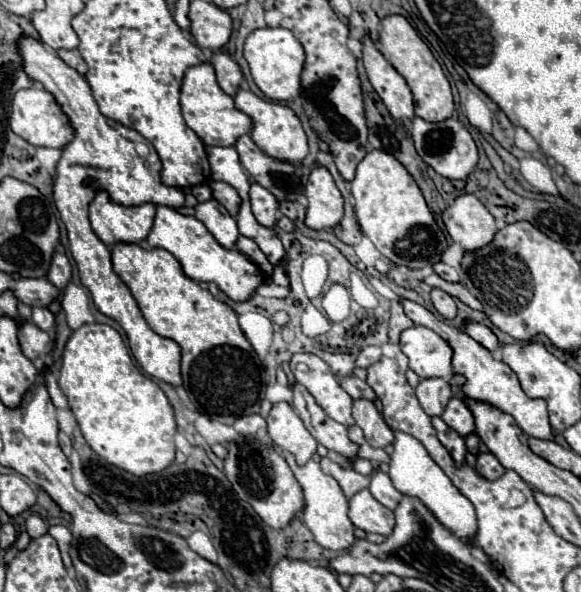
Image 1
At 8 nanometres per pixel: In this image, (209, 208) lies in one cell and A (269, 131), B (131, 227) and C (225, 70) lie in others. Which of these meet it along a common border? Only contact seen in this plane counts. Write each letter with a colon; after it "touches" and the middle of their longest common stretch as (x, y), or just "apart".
A: apart
B: apart
C: apart

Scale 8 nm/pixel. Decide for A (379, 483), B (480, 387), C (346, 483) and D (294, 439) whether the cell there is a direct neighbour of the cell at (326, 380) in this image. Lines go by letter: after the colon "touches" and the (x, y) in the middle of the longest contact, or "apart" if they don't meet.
A: apart
B: apart
C: apart
D: apart

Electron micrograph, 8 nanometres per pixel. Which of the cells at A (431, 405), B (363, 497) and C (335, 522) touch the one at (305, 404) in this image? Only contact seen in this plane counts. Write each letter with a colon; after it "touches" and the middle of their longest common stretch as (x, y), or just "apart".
A: apart
B: apart
C: apart

